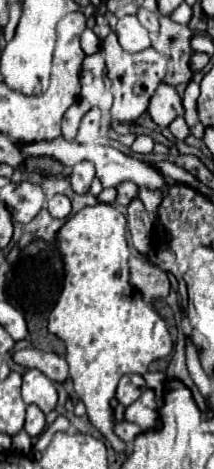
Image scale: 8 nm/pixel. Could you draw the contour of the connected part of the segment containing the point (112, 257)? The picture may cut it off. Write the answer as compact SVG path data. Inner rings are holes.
M94 205L84 207L76 215L72 215L66 225L58 231L58 249L64 259L64 289L50 313L48 331L60 337L66 343L66 361L70 365L70 379L74 381L74 391L78 399L86 405L86 413L90 423L110 441L116 453L126 451L126 443L114 433L114 407L110 401L116 395L116 387L122 375L126 373L146 373L148 365L154 359L162 359L172 351L172 339L164 319L154 311L152 303L146 301L140 293L130 287L128 281L128 257L130 247L124 237L124 215L116 211L112 205Z

